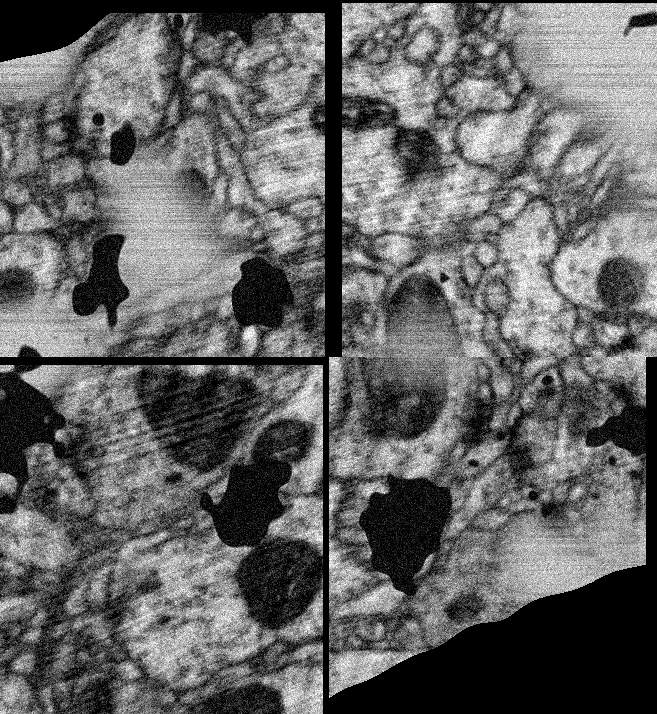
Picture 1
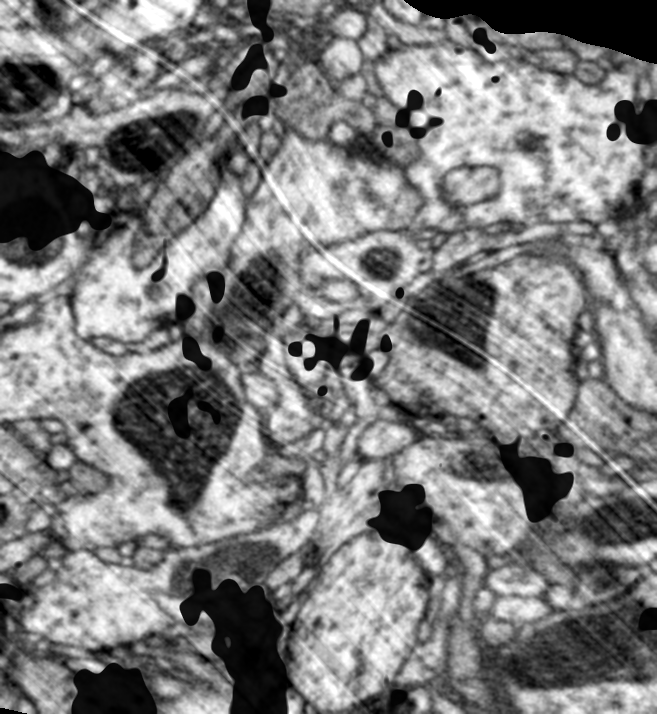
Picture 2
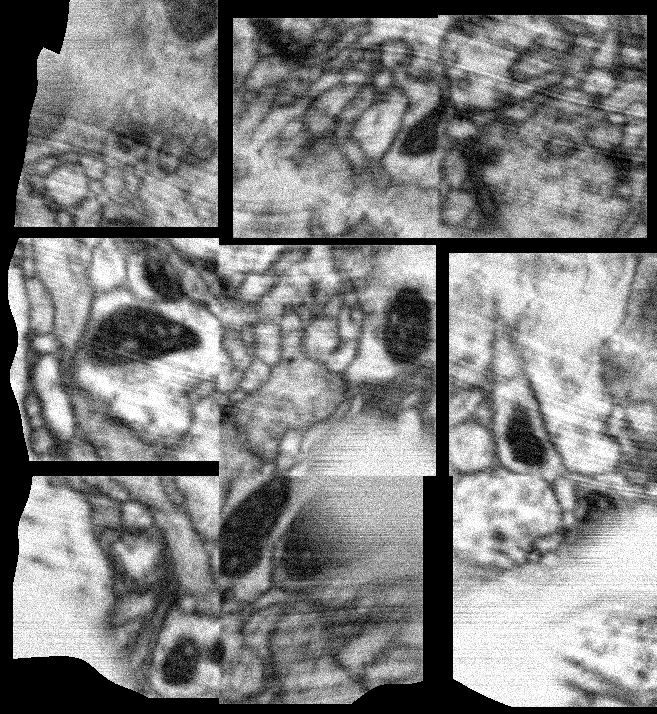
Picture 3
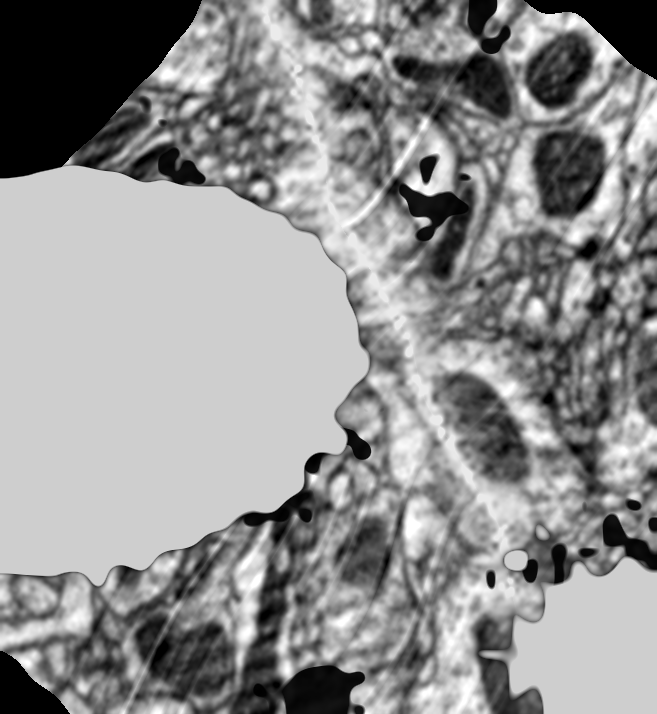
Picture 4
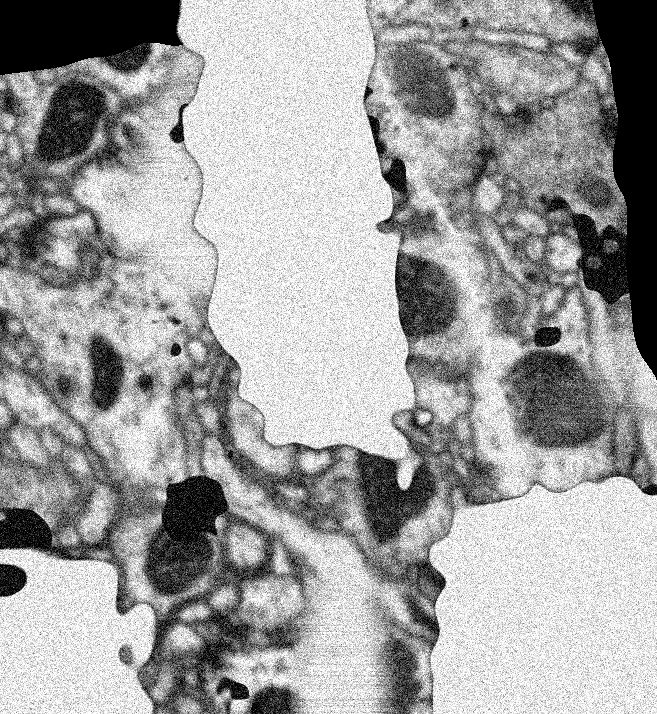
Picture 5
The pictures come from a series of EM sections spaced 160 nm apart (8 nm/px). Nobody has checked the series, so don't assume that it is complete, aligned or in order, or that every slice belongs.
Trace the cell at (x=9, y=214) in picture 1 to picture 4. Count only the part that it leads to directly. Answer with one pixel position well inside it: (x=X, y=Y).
(x=77, y=616)

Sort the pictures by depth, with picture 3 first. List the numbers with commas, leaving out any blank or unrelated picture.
3, 4, 5, 1, 2

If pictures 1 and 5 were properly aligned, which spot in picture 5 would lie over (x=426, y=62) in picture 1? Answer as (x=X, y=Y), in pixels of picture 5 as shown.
(x=39, y=295)

